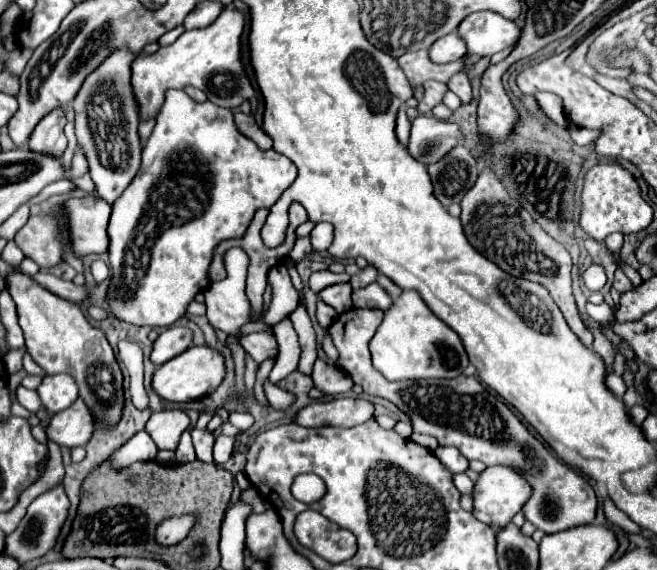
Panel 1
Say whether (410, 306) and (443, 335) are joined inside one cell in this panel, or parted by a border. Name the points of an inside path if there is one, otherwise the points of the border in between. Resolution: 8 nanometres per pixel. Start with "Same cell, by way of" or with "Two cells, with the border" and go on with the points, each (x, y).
Same cell, by way of (413, 323)

